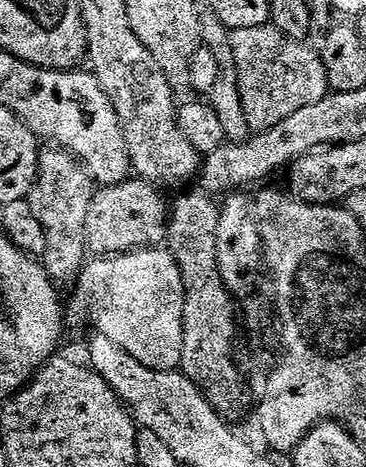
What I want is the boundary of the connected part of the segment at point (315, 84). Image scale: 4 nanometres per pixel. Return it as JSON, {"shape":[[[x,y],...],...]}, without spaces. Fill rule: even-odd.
{"shape":[[[249,27],[229,36],[234,50],[234,67],[238,70],[238,91],[242,94],[242,111],[273,125],[297,110],[320,101],[328,93],[327,75],[322,56],[305,47],[305,42],[289,39],[273,27]]]}

